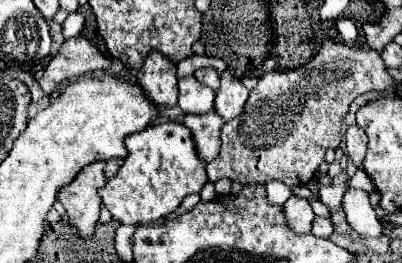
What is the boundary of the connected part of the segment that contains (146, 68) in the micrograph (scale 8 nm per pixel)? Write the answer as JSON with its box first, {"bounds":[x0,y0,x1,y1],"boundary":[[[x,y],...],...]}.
{"bounds":[137,51,177,107],"boundary":[[[151,51],[143,67],[137,73],[137,81],[143,85],[147,99],[151,99],[157,107],[173,107],[177,105],[177,69],[173,61],[167,61],[163,53]]]}

